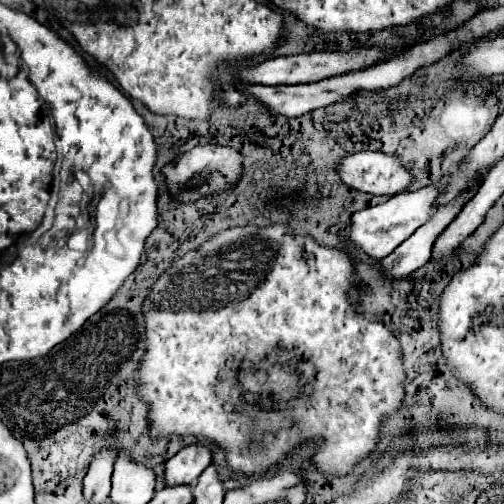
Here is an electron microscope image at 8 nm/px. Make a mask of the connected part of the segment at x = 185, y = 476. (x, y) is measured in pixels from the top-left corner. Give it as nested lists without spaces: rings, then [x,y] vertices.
[[[200,444],[182,448],[166,462],[166,486],[190,484],[212,464],[212,452]]]

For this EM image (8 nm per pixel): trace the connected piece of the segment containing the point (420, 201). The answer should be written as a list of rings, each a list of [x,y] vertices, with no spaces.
[[[422,188],[416,192],[402,192],[398,196],[392,196],[388,202],[360,210],[352,214],[352,226],[350,226],[350,242],[358,246],[366,256],[380,260],[394,252],[396,246],[400,246],[408,236],[414,234],[416,228],[420,228],[428,218],[436,204],[436,198],[440,194],[440,188]]]

